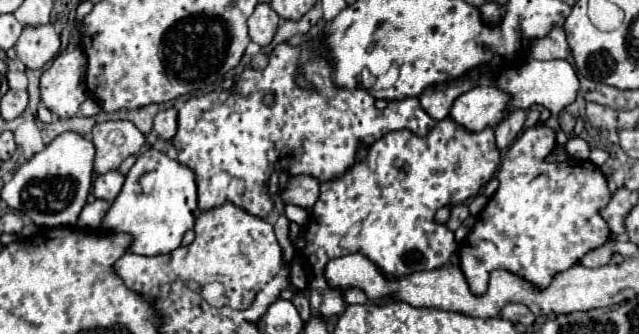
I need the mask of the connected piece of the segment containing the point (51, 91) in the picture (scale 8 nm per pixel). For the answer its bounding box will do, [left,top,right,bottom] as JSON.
[40,49,86,117]

